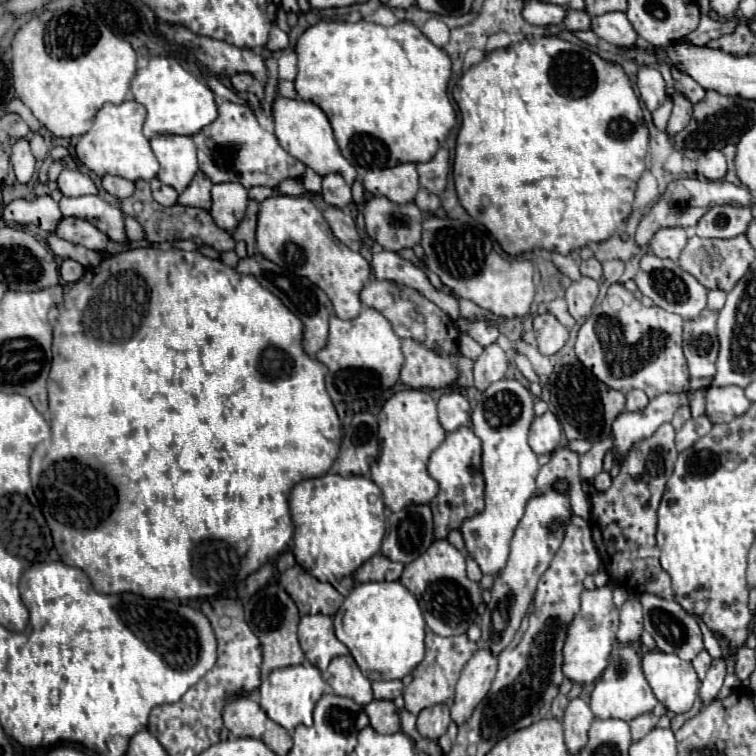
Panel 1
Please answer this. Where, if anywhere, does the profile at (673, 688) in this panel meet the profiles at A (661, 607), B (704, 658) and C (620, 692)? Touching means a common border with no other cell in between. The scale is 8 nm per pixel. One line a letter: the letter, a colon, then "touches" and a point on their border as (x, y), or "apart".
A: touches (674, 654)
B: touches (695, 670)
C: touches (647, 680)

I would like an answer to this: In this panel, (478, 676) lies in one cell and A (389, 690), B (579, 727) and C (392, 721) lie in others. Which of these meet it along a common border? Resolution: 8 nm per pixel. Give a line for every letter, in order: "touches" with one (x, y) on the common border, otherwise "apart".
A: apart
B: apart
C: apart

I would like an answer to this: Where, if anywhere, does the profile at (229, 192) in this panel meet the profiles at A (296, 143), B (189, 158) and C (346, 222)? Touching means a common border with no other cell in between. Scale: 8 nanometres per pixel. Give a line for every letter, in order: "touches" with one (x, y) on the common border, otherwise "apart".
A: apart
B: apart
C: apart

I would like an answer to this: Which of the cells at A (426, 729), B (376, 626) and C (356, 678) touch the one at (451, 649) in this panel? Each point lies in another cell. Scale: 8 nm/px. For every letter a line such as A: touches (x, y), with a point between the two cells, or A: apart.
A: touches (432, 706)
B: touches (424, 653)
C: apart

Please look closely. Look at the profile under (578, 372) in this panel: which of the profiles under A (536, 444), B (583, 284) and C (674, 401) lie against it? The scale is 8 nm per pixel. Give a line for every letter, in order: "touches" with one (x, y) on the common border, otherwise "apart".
A: touches (558, 422)
B: apart
C: touches (613, 420)

